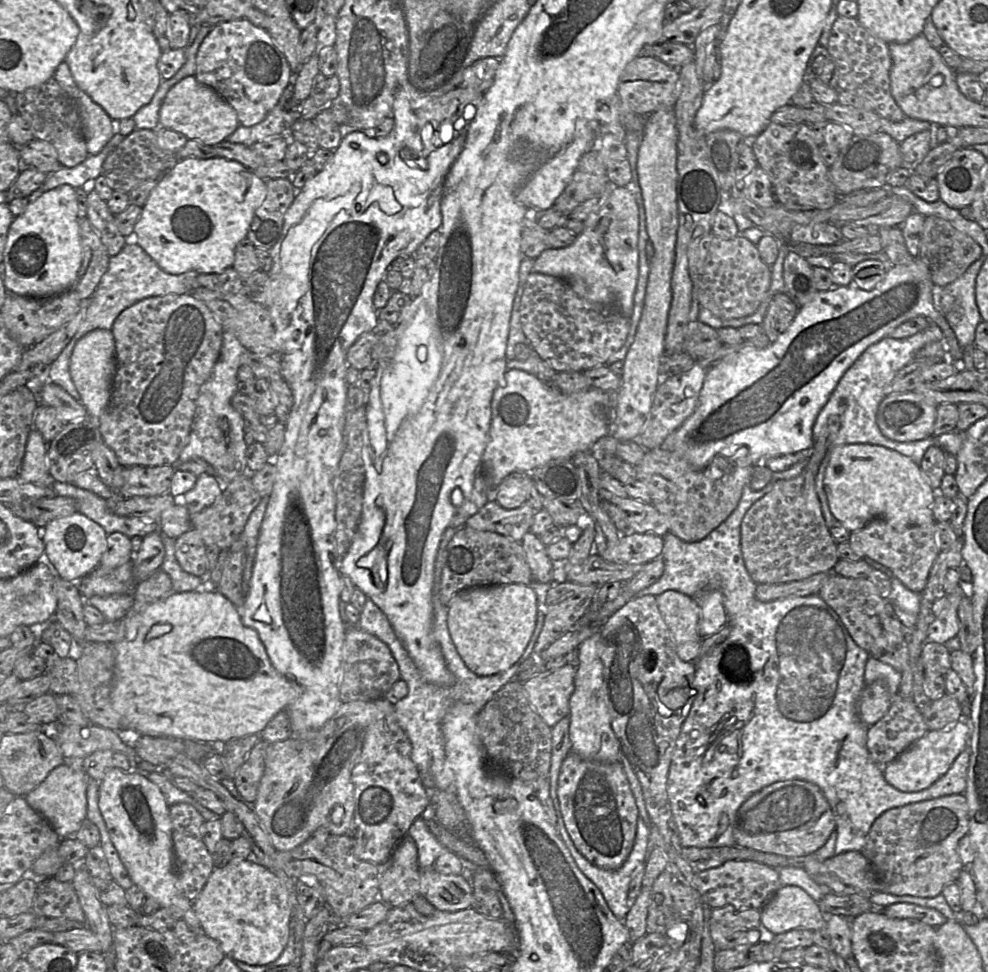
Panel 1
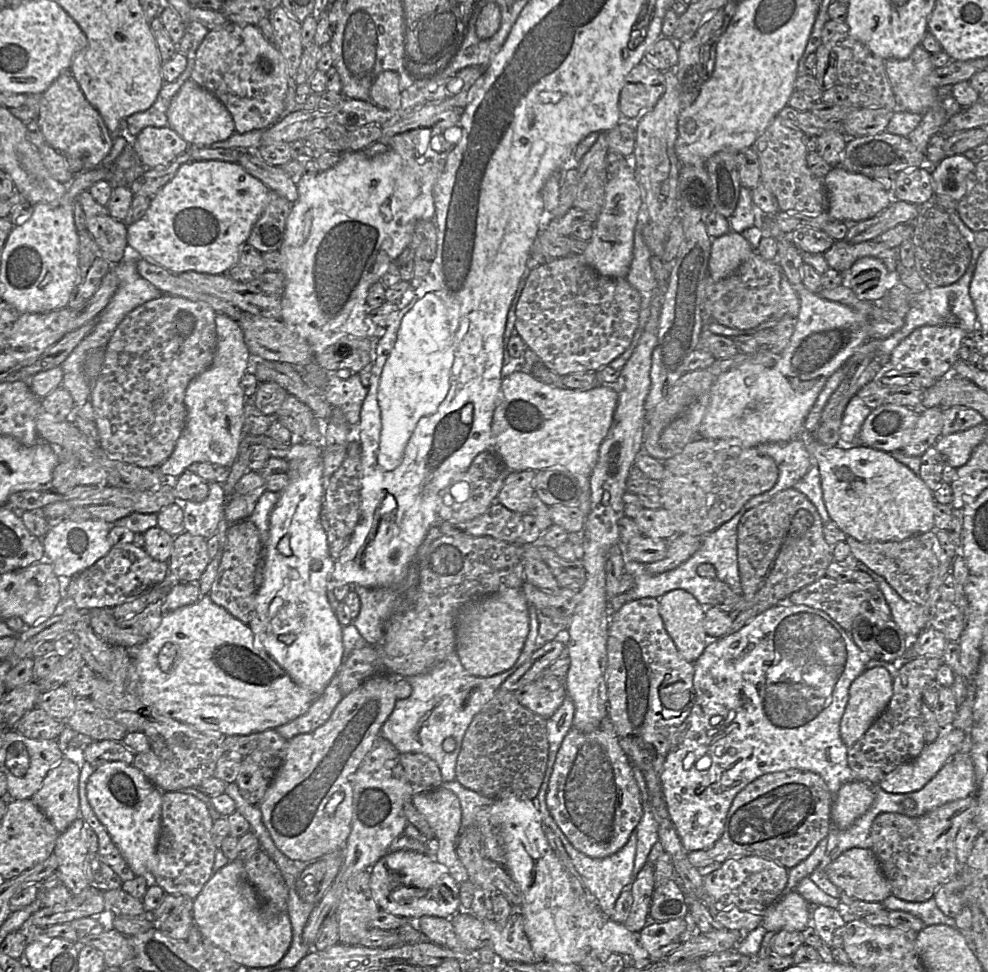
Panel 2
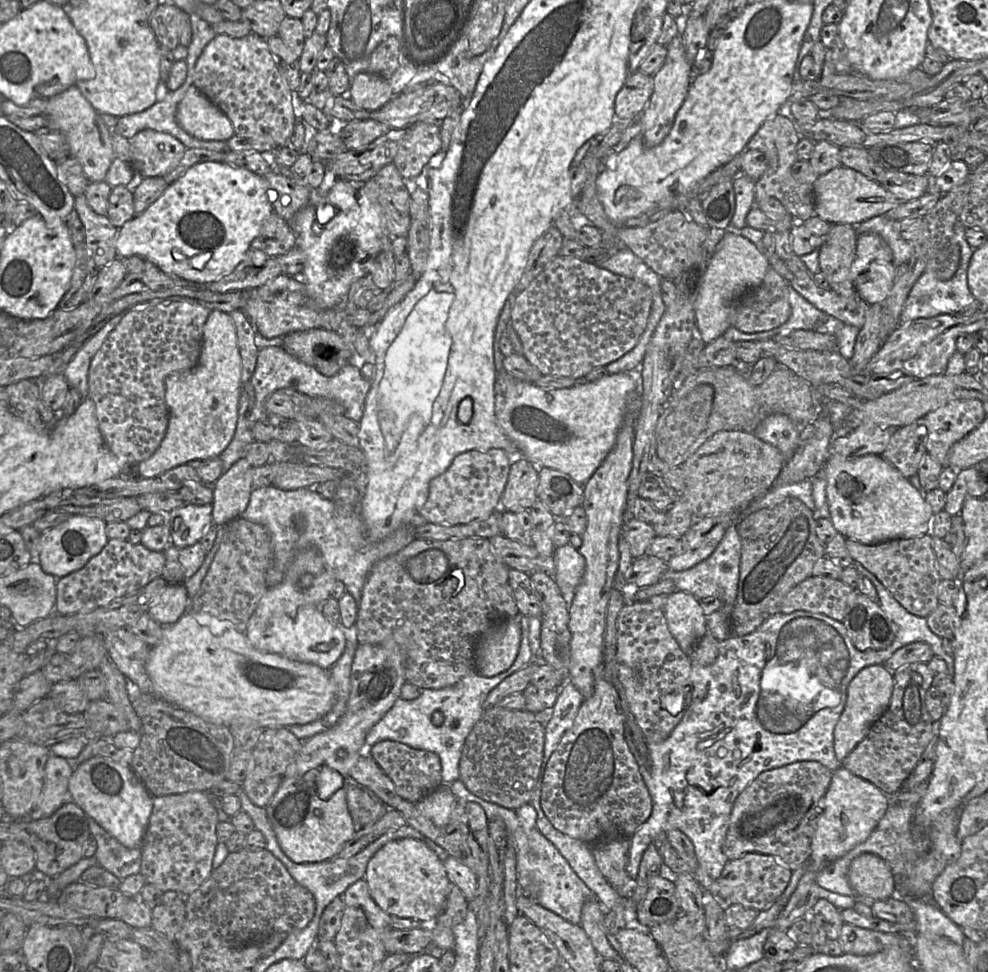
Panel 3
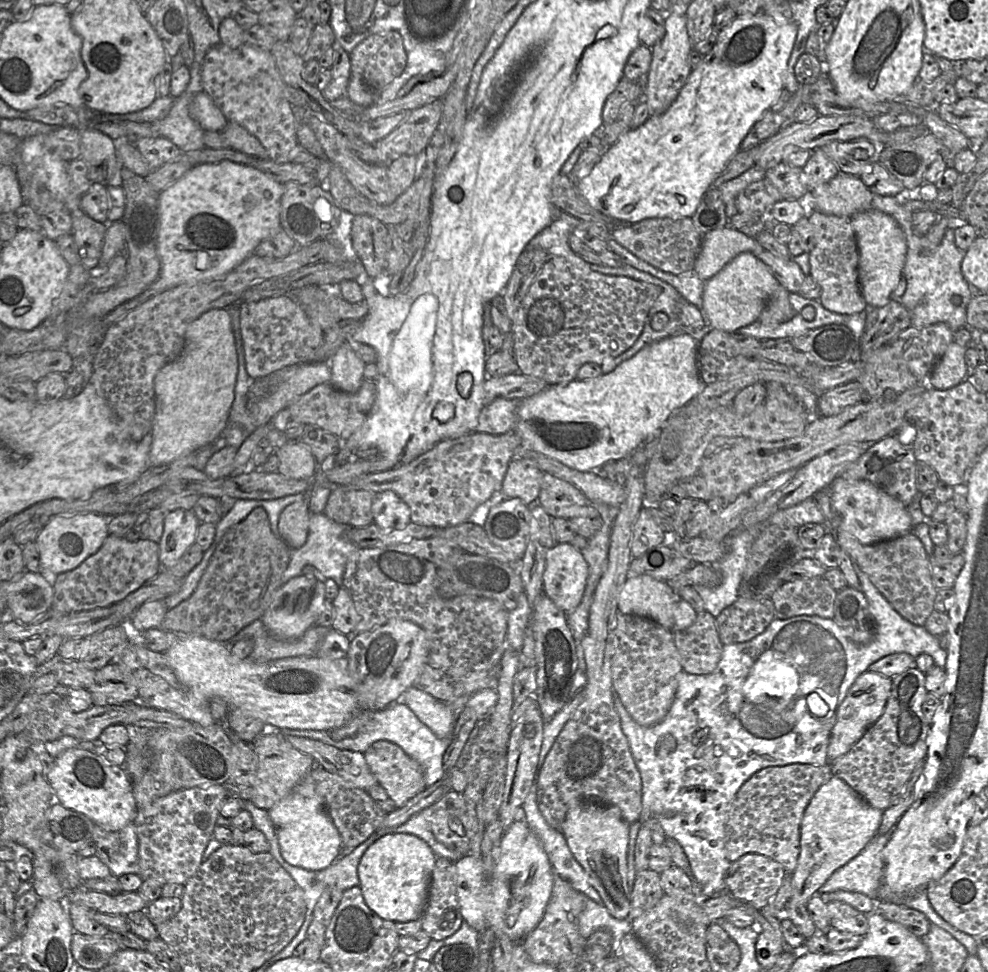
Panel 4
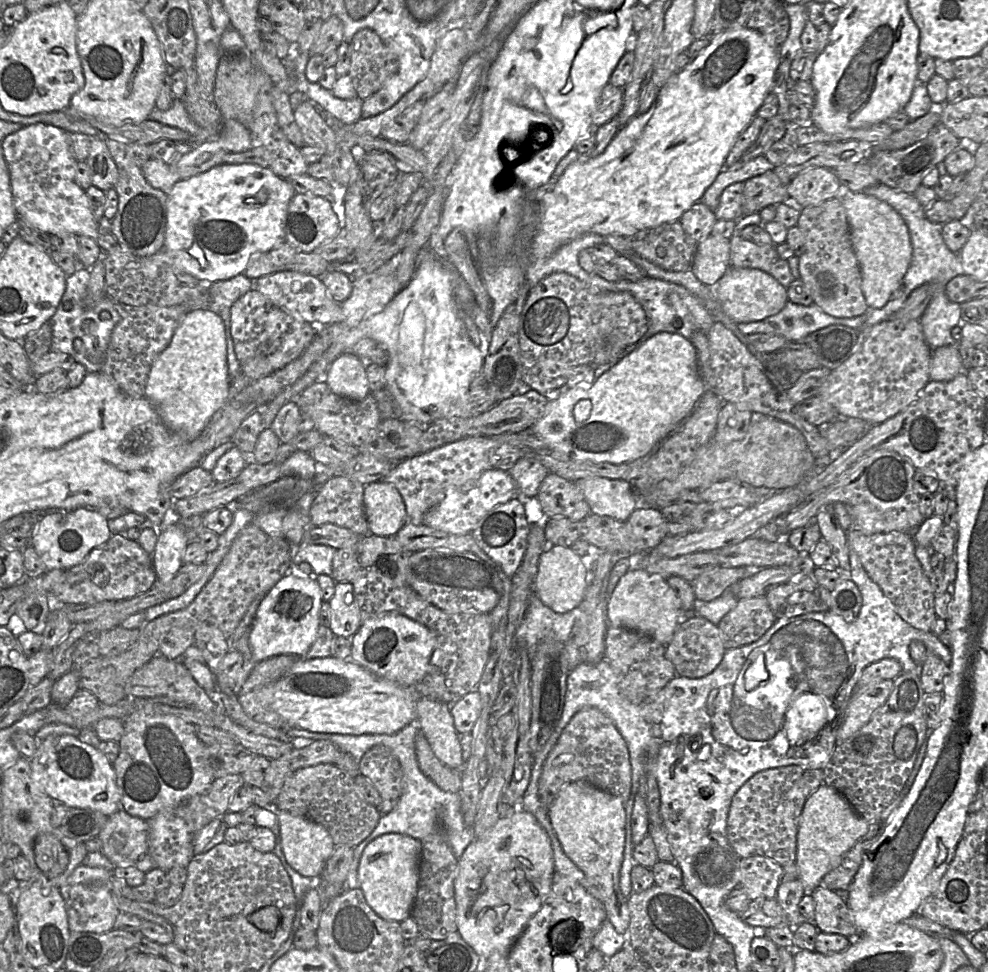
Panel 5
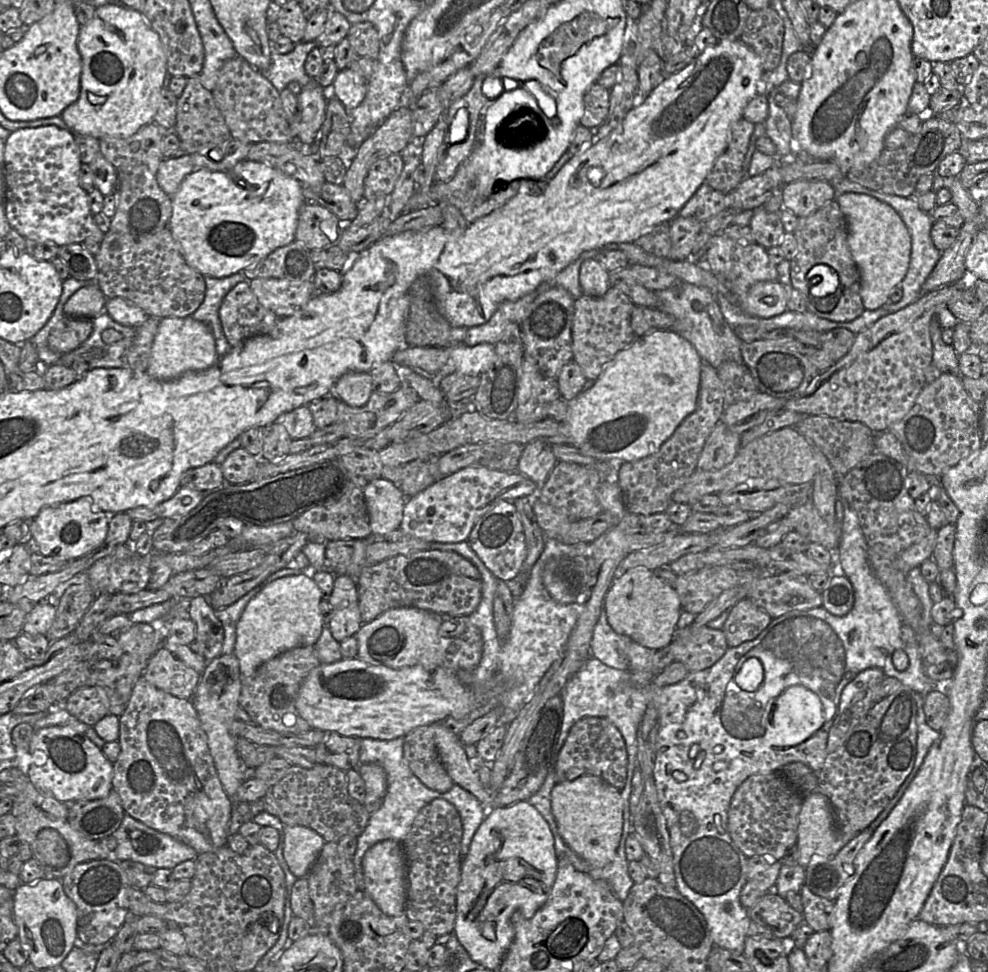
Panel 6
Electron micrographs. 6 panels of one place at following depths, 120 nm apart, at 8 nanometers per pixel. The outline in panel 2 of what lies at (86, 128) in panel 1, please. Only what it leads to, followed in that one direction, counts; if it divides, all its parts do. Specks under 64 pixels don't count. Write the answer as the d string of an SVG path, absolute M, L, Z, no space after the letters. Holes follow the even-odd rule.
M70 69L64 70L41 94L37 123L47 144L62 154L79 158L85 170L99 166L113 145L113 135L101 114L86 99Z

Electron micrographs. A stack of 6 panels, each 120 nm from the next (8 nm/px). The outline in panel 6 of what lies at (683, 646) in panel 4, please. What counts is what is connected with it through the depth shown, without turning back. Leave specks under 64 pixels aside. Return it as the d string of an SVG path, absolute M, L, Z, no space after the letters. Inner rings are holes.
M692 623L676 629L670 643L674 661L681 662L689 672L704 670L714 663L727 650L728 645L721 629L711 629L707 625Z

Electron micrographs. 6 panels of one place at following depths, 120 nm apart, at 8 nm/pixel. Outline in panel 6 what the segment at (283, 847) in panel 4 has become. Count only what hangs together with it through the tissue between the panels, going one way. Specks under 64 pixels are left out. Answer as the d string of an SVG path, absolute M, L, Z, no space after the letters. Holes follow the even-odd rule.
M284 826L283 856L291 873L297 878L307 877L325 840L314 830L304 826Z

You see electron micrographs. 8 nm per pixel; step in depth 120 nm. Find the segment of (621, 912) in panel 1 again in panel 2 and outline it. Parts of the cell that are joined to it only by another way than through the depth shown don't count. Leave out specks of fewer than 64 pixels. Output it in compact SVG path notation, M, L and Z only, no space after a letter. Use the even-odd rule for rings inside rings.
M549 824L545 825L549 826L561 840L565 850L572 860L572 864L581 875L582 880L587 885L591 893L597 898L603 912L609 917L612 916L617 899L624 888L630 883L637 847L636 828L630 835L627 843L620 850L604 858L593 858L572 847L559 829L553 829Z

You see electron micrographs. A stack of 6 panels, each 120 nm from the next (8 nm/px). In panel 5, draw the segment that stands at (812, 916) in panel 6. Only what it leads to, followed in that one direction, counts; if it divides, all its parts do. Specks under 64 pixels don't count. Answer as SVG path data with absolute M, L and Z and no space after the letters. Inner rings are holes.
M823 886L817 887L811 894L815 901L815 917L813 923L818 930L836 933L847 937L851 943L858 940L854 917L844 899L836 892Z

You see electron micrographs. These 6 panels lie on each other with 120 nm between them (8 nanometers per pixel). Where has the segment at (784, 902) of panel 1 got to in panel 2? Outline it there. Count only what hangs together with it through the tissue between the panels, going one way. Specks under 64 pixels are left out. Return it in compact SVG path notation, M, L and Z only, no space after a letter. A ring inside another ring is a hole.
M796 890L781 896L763 914L767 931L803 931L811 923L812 905Z

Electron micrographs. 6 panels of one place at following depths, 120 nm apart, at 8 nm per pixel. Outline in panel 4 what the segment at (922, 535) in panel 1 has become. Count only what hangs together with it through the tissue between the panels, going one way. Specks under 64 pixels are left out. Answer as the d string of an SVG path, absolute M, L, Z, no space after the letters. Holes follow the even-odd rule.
M835 530L835 536L840 548L858 564L892 607L910 623L924 626L934 611L938 590L933 585L930 557L921 540L914 533L907 533L888 541L864 545L846 531Z

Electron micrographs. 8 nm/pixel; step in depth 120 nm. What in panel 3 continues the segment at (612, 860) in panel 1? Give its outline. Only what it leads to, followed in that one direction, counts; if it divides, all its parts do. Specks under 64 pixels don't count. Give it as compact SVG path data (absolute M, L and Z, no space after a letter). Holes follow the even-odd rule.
M603 675L596 679L592 695L583 700L572 727L563 734L547 762L540 805L556 830L588 844L605 837L631 837L651 814L651 796L624 737L622 718L615 703L615 688Z

